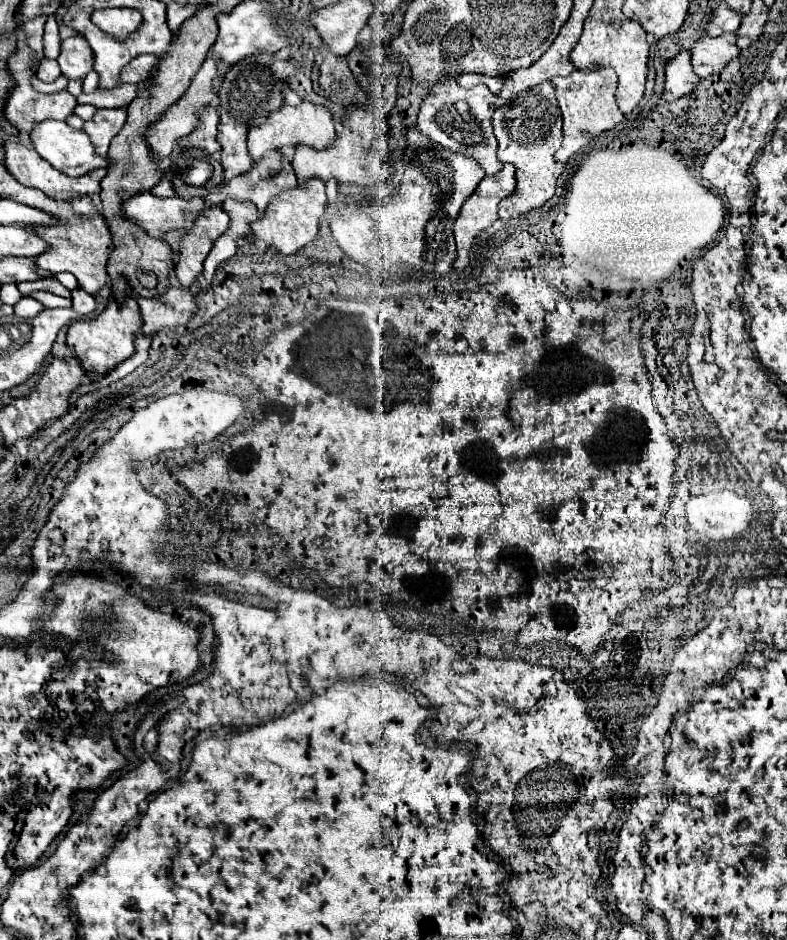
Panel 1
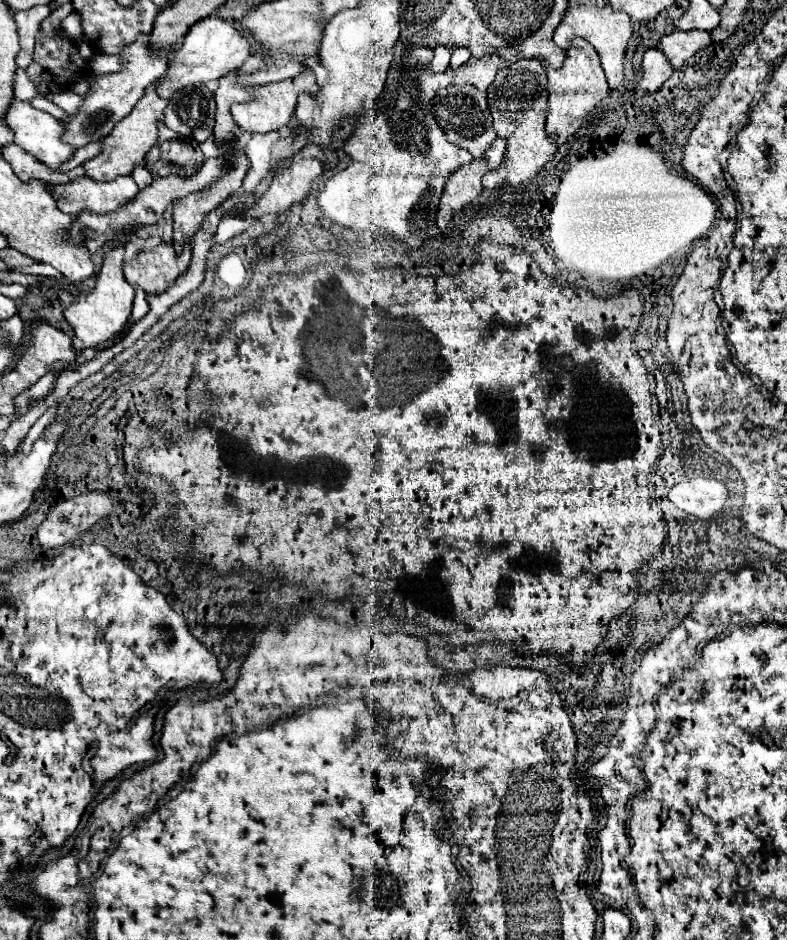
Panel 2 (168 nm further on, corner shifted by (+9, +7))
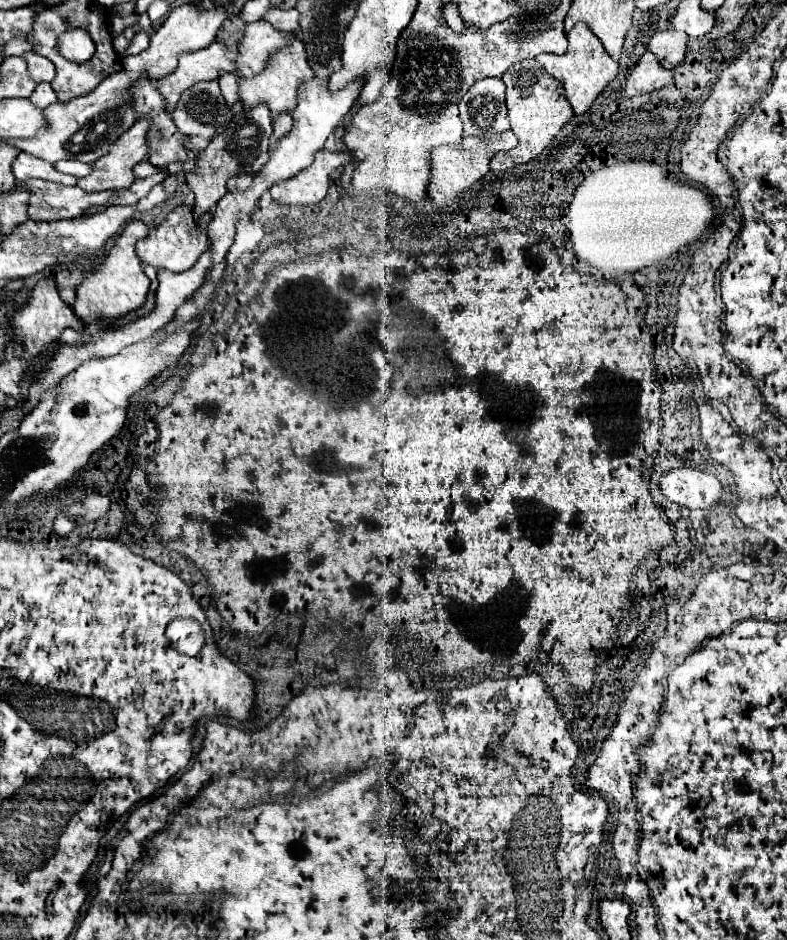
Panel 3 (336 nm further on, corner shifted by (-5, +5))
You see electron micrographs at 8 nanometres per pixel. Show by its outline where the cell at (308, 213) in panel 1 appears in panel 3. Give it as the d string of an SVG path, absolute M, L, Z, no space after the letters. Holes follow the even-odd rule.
M320 150L316 154L316 160L306 170L302 170L288 182L282 182L282 184L276 184L270 188L272 202L276 202L276 204L306 204L306 206L318 204L328 192L330 174L334 170L346 166L348 162L352 162L352 156L348 152L332 154L326 150Z

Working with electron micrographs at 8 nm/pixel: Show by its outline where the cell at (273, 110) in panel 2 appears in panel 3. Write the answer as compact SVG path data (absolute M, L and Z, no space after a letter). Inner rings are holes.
M292 40L290 46L286 50L282 50L282 54L274 54L274 62L270 62L270 66L262 74L258 74L254 78L248 78L248 80L246 78L242 80L240 100L246 108L266 104L272 114L284 114L284 112L290 114L296 108L298 86L306 78L314 78L314 70L308 62L308 54L304 50L304 44L300 40Z

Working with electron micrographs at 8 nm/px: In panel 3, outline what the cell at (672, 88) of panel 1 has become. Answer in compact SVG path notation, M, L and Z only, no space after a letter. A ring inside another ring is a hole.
M646 52L638 60L638 64L632 68L630 78L624 86L624 94L628 98L640 96L640 90L648 90L648 94L650 94L654 90L660 90L660 88L672 84L672 80L674 80L674 72L660 66L658 58L652 52Z

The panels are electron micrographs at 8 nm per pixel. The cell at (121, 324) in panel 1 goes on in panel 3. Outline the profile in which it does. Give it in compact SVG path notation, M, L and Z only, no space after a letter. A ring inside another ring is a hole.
M138 220L128 222L124 232L116 240L116 246L108 252L106 260L92 274L88 274L88 278L78 286L74 314L82 322L112 322L138 310L144 304L150 280L144 274L134 248L136 248L136 242L146 236L146 232L148 232L146 224Z

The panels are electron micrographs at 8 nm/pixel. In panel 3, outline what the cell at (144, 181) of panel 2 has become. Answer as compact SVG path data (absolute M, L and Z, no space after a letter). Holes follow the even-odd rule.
M148 160L146 162L140 162L138 166L134 166L134 174L138 176L138 178L148 178L148 176L154 176L154 174L158 174L160 170L156 168L156 166L152 166Z

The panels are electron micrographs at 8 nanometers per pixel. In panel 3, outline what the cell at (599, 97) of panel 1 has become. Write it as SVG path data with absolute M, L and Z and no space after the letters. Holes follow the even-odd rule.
M576 24L570 32L568 32L568 50L562 56L554 56L554 54L538 54L536 60L548 70L548 74L552 74L564 90L564 98L570 102L570 106L574 108L574 112L580 116L584 114L594 100L606 90L606 86L610 82L614 82L618 78L618 62L614 62L610 58L610 54L604 50L602 42L588 30L586 24Z

